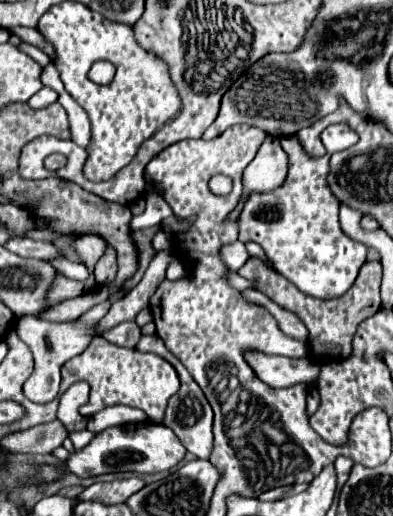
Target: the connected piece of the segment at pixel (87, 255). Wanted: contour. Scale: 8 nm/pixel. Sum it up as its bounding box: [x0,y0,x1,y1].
[72,234,107,271]

